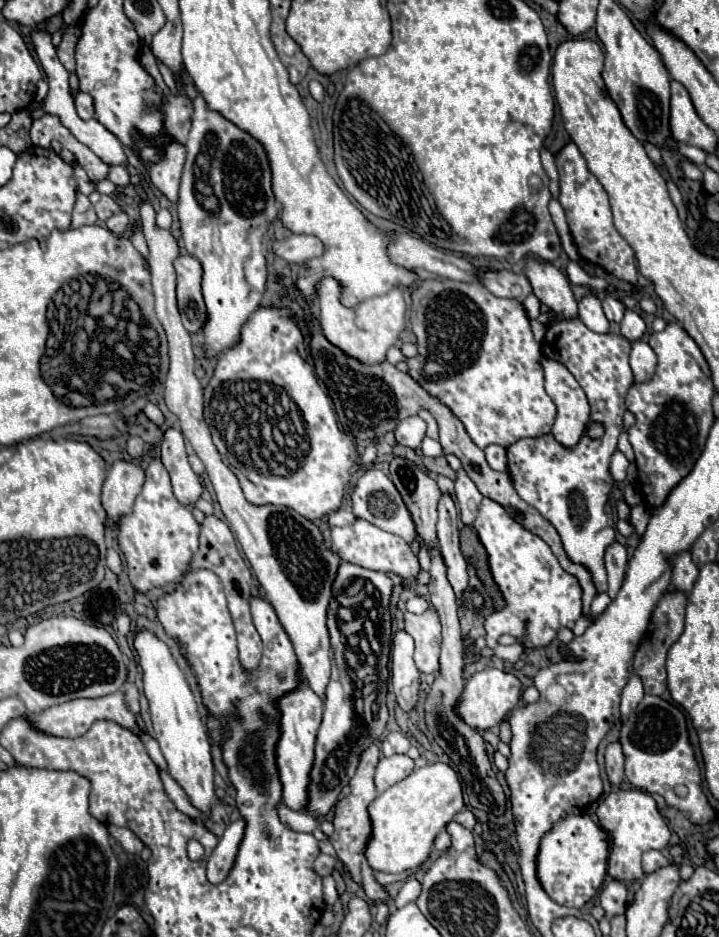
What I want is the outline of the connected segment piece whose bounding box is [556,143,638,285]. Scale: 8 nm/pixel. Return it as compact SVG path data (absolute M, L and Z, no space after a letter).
M574 143L564 145L556 153L556 167L558 167L558 175L560 175L558 201L562 203L562 207L566 211L570 233L572 233L572 239L574 239L574 245L576 245L580 257L590 261L590 263L604 267L610 275L624 279L624 281L634 285L636 277L638 277L634 251L626 243L626 239L620 237L620 233L616 231L616 227L612 223L612 211L608 205L608 195L606 195L604 187L600 185L600 181L588 171L584 157Z

